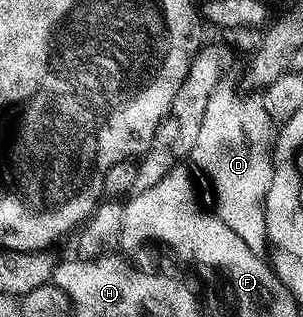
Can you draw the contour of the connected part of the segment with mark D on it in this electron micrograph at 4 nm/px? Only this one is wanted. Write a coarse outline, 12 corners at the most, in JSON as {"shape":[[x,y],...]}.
{"shape":[[260,101],[209,106],[191,155],[215,213],[258,252],[275,123]]}

